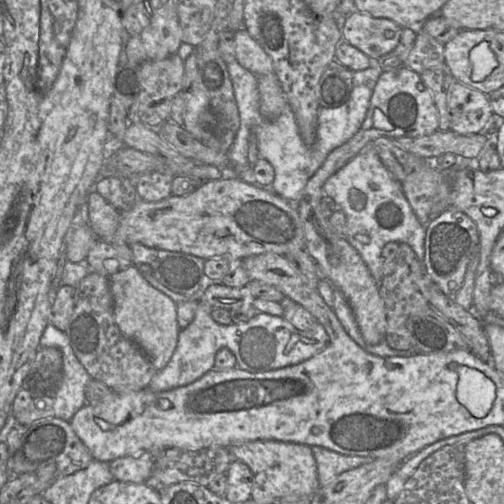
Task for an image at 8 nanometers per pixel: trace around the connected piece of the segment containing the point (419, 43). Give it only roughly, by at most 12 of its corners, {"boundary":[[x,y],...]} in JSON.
{"boundary":[[419,31],[404,66],[421,74],[445,63],[444,44]]}

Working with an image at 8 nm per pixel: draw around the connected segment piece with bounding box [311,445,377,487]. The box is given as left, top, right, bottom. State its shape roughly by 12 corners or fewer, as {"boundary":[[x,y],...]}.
{"boundary":[[311,446],[320,487],[377,458]]}

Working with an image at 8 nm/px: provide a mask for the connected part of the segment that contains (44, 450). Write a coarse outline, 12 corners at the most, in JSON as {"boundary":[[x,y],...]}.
{"boundary":[[55,416],[22,429],[10,476],[55,463],[57,476],[93,457],[70,422]]}

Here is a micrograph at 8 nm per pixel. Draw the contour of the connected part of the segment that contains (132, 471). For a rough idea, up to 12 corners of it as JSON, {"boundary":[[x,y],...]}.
{"boundary":[[151,452],[109,463],[115,480],[144,483],[154,467]]}

